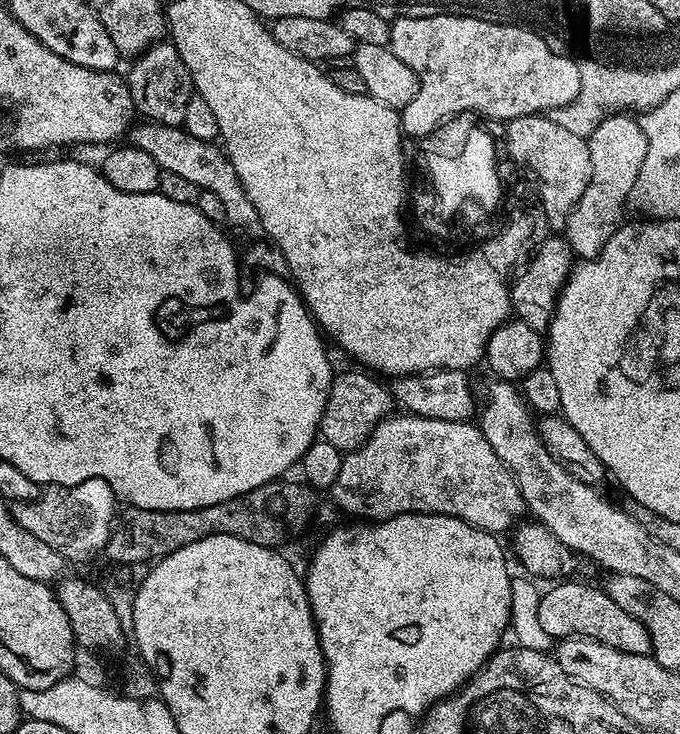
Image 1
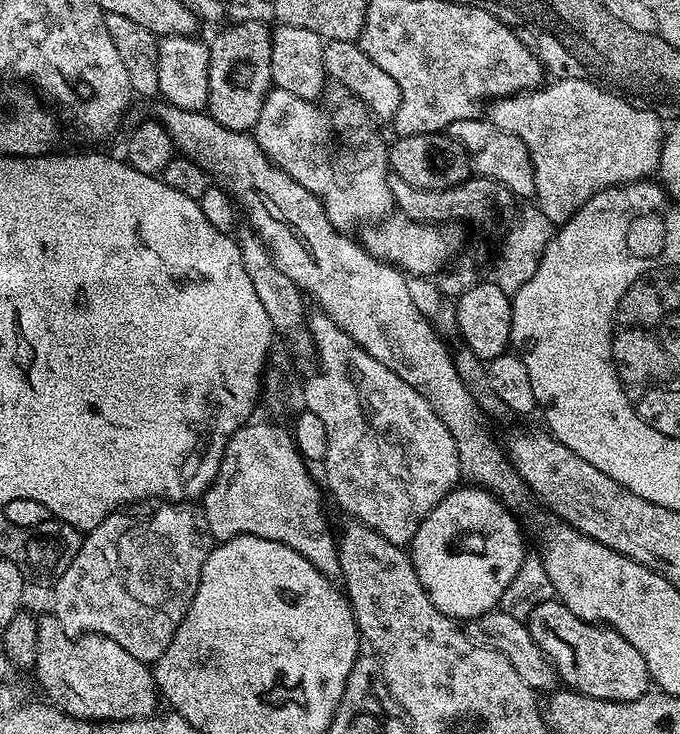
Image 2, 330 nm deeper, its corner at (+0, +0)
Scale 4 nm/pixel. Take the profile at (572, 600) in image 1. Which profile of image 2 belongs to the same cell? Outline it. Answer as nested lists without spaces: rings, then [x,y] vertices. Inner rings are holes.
[[[556,598],[534,606],[526,623],[533,642],[540,647],[542,654],[548,656],[548,661],[556,667],[559,683],[565,689],[610,702],[630,702],[634,698],[642,698],[649,692],[650,677],[646,670],[646,658],[642,658],[642,654],[638,654],[638,650],[634,650],[634,646],[630,646],[630,642],[626,642],[626,638],[622,638],[622,634],[618,634],[613,628],[601,623],[591,624],[578,618],[578,614],[570,614],[567,606]]]

